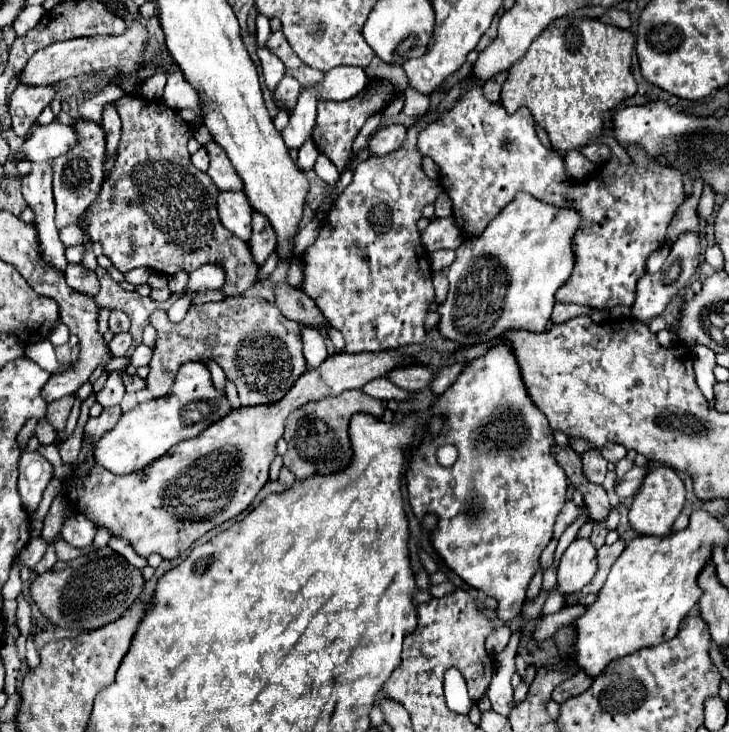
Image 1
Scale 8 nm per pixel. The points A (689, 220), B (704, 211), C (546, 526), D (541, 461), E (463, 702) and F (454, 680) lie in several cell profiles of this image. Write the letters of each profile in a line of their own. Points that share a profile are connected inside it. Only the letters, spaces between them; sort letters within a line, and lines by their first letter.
A
B
C D
E F

